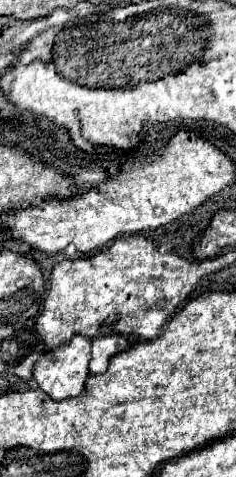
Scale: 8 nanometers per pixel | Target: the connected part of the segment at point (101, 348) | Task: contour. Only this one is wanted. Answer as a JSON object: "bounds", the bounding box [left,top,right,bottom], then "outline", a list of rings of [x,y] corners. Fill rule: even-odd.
{"bounds":[89,335,129,375],"outline":[[[105,335],[105,337],[95,337],[93,339],[93,357],[89,363],[89,371],[91,375],[95,373],[103,373],[107,369],[109,359],[115,353],[121,353],[129,347],[129,341],[123,335]]]}

